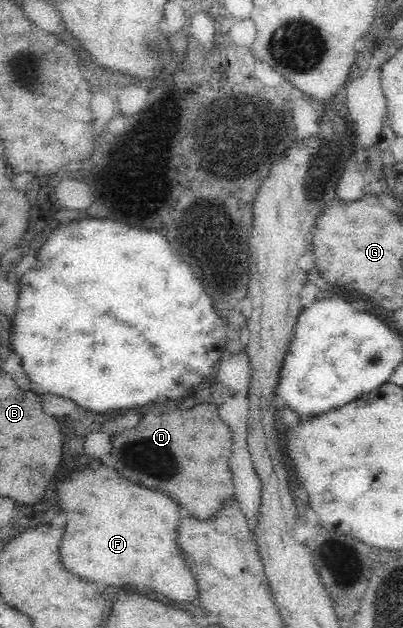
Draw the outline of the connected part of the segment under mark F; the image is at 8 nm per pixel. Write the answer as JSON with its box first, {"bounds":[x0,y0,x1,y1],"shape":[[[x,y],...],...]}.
{"bounds":[55,464,197,600],"shape":[[[99,464],[97,468],[67,472],[55,484],[55,496],[59,510],[65,514],[59,544],[65,570],[89,582],[147,586],[171,596],[177,590],[177,598],[171,600],[197,596],[197,584],[175,544],[179,508],[167,494],[135,484],[117,470]]]}

